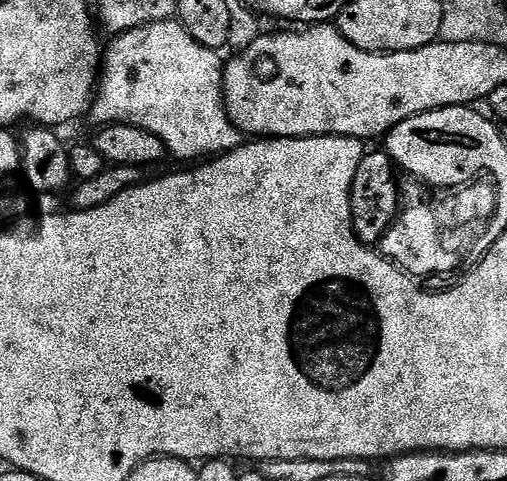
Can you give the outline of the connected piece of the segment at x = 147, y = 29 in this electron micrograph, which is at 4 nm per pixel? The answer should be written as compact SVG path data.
M177 20L137 26L109 40L110 46L108 42L104 50L94 100L88 111L88 118L95 122L95 127L101 128L119 122L144 128L152 132L152 136L160 136L171 159L183 158L186 161L183 163L186 164L227 154L228 151L243 145L242 131L226 115L224 58L219 51L204 48L204 44L192 40L192 36Z

